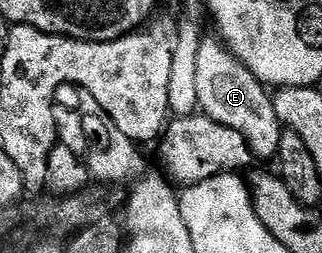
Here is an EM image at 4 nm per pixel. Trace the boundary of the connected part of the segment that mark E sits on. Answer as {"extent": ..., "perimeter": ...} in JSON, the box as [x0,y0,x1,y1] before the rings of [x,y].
{"extent":[196,37,284,160],"perimeter":[[[217,37],[203,38],[199,45],[196,58],[196,90],[200,101],[198,102],[201,114],[220,125],[228,125],[228,129],[236,129],[244,141],[248,141],[251,151],[259,160],[273,160],[280,149],[280,137],[284,130],[282,123],[276,117],[274,100],[271,92],[257,79],[252,72],[244,66],[236,56],[226,48],[225,43]]]}

